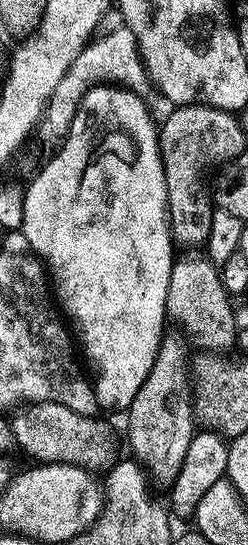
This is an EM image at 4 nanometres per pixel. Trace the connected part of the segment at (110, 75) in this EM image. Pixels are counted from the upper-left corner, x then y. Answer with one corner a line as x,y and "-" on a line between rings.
122,28
103,36
96,36
87,42
81,55
73,61
73,67
65,73
65,79
57,83
57,91
49,99
49,103
43,112
43,118
39,120
37,126
37,137
40,137
45,144
50,147
58,146
67,137
69,127
79,110
81,99
95,85
102,83
118,83
128,89
132,89
137,96
147,105
147,110
156,123
162,123
173,115
176,105
171,102
169,95
165,95
151,81
151,76
147,74
147,68
143,62
143,56
139,53
137,39
133,31

